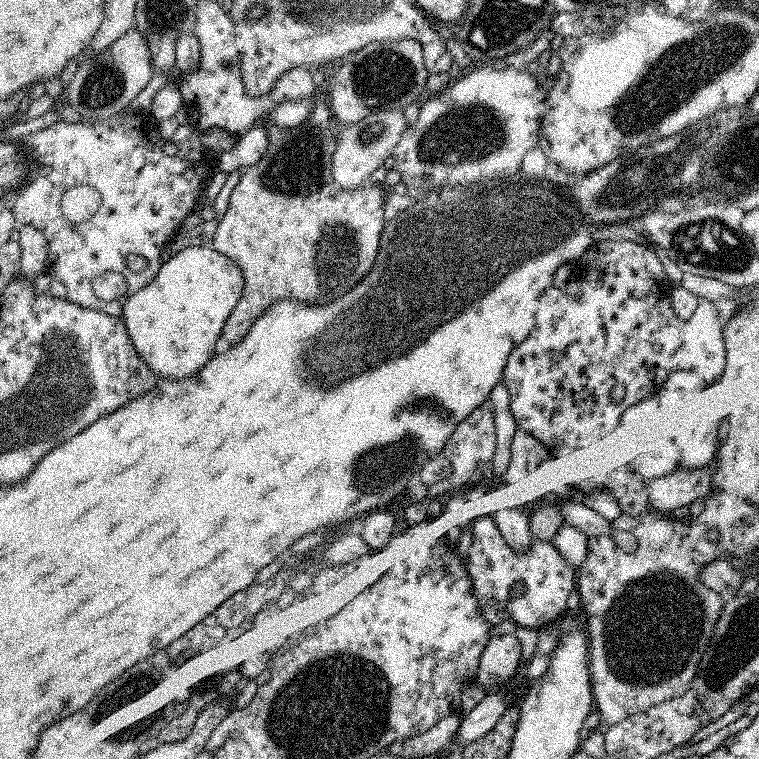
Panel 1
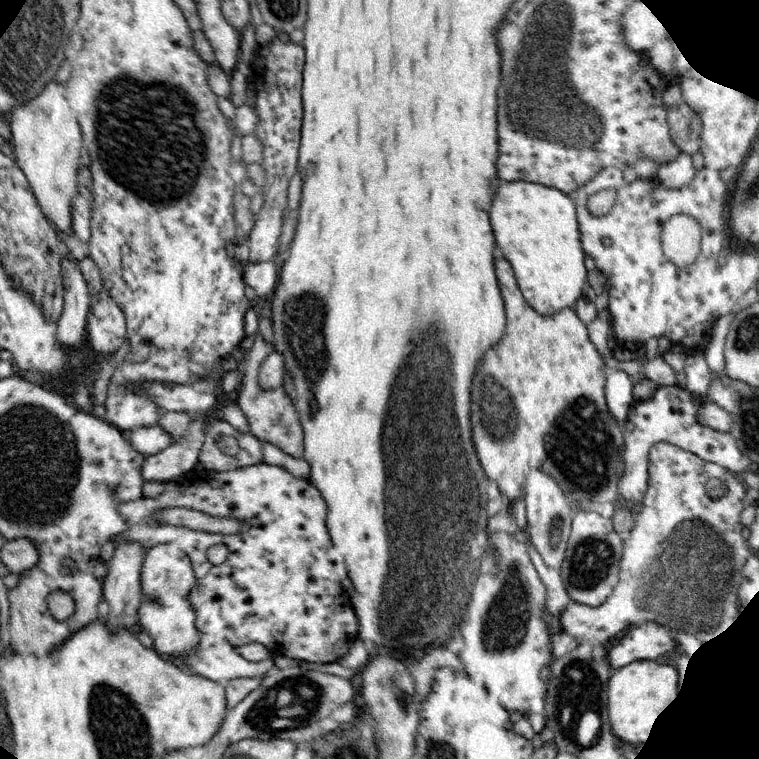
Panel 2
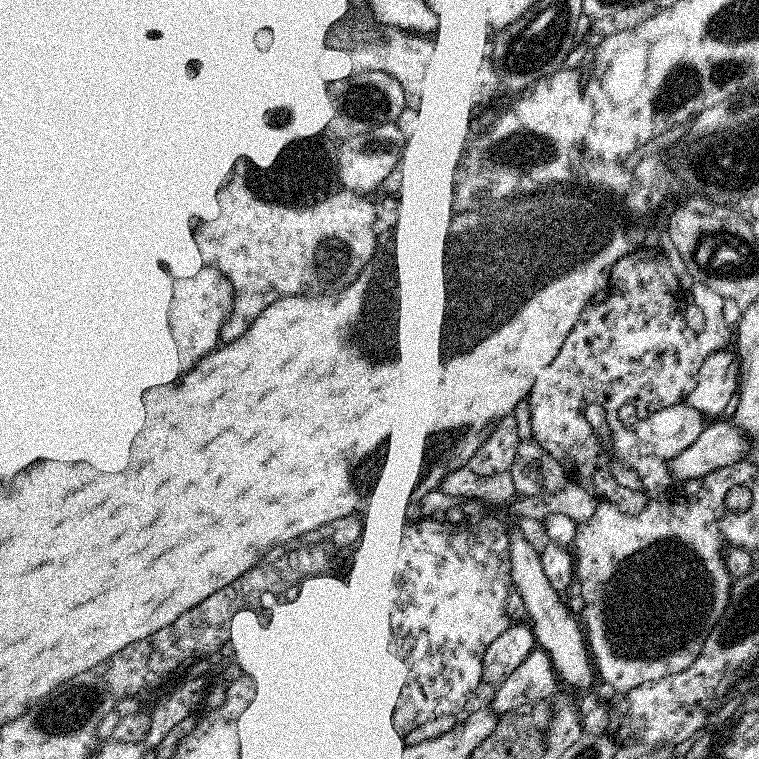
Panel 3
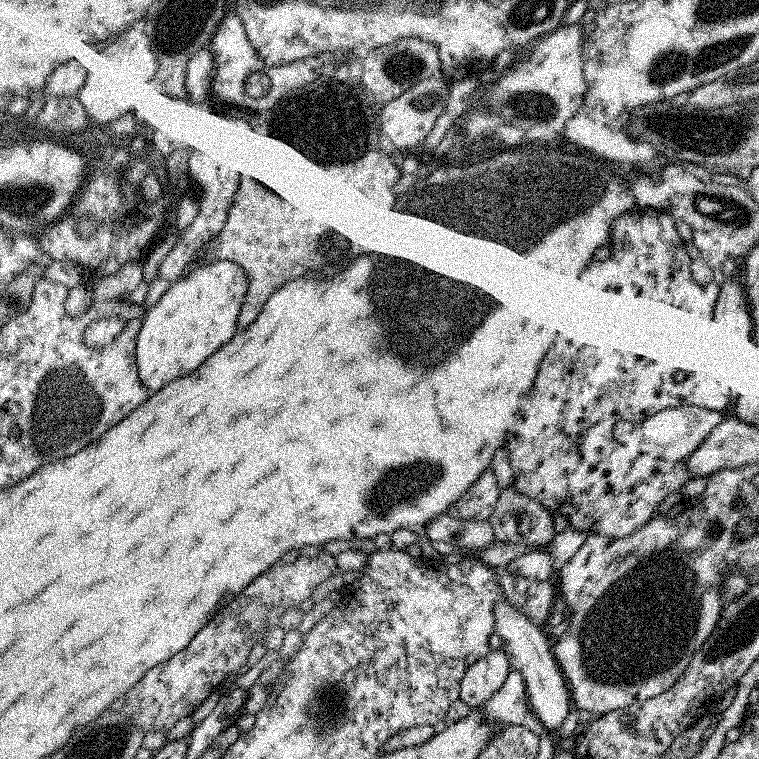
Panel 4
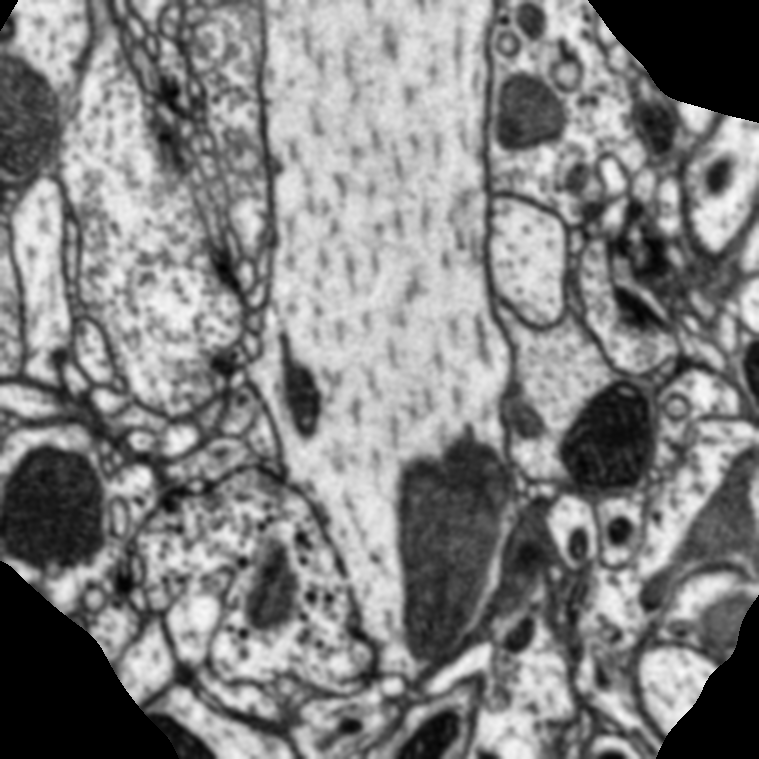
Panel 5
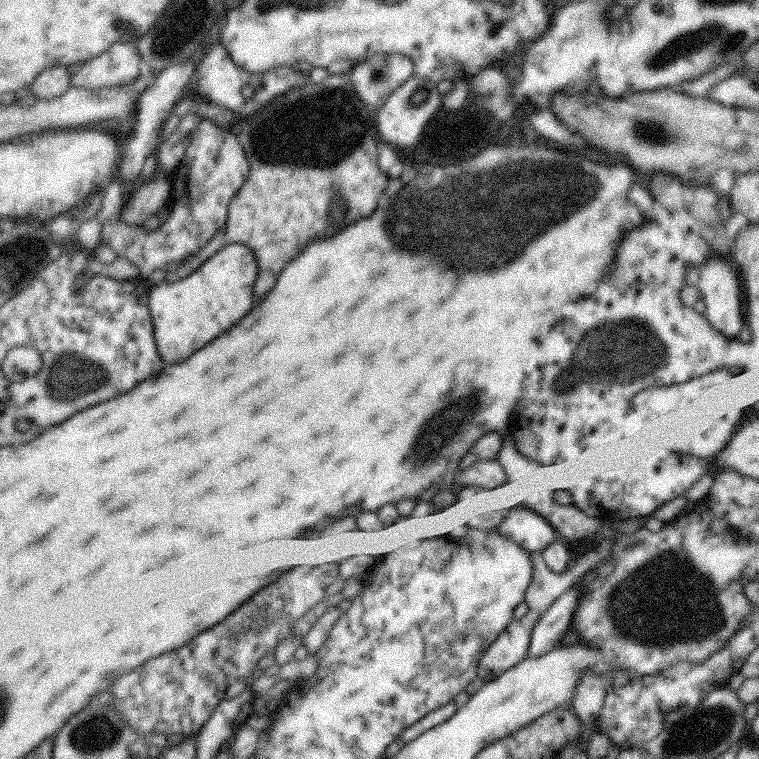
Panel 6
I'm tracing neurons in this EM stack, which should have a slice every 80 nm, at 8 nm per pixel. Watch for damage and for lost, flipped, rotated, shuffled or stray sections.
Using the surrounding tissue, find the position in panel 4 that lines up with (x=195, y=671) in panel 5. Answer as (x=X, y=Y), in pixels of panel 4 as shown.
(x=723, y=402)

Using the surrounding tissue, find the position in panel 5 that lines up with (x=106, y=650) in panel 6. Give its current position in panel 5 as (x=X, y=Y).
(x=298, y=10)

